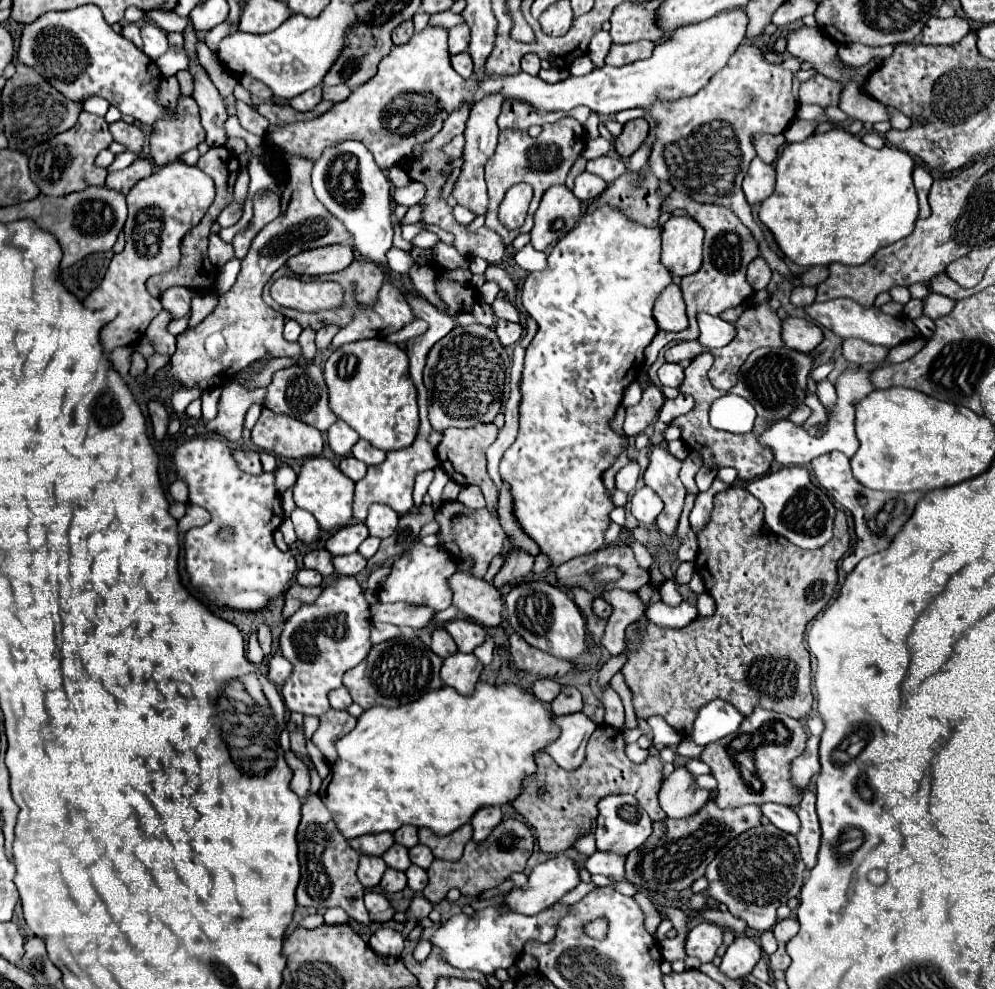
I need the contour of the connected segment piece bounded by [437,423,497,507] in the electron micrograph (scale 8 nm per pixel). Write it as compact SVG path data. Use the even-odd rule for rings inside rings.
M487 423L487 425L477 425L471 429L447 429L447 431L443 431L443 441L437 445L437 457L439 457L439 463L445 469L445 473L455 483L479 485L487 499L487 507L497 505L497 489L485 469L485 451L493 443L495 437L497 437L497 427L493 423Z

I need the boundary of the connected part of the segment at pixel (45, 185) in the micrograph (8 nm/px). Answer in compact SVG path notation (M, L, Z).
M81 113L79 121L73 129L55 135L53 139L33 147L29 155L29 171L31 171L31 181L39 187L41 193L45 195L67 195L79 189L87 189L87 185L103 185L105 183L105 169L95 167L95 157L99 151L107 149L109 143L113 141L109 127L103 117L91 115L91 113Z

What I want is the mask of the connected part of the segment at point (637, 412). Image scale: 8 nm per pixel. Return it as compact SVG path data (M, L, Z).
M641 371L637 379L639 379L639 381L645 381L647 387L643 389L643 397L641 397L639 405L627 409L625 423L623 423L623 431L625 431L629 437L635 437L635 435L643 433L645 427L657 417L659 409L661 409L663 403L665 403L663 391L653 383L653 379L651 379L645 371Z

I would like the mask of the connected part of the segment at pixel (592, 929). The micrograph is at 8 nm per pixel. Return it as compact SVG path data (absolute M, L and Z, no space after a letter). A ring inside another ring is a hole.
M595 919L591 923L585 923L583 931L593 939L603 939L603 935L607 935L607 919Z

